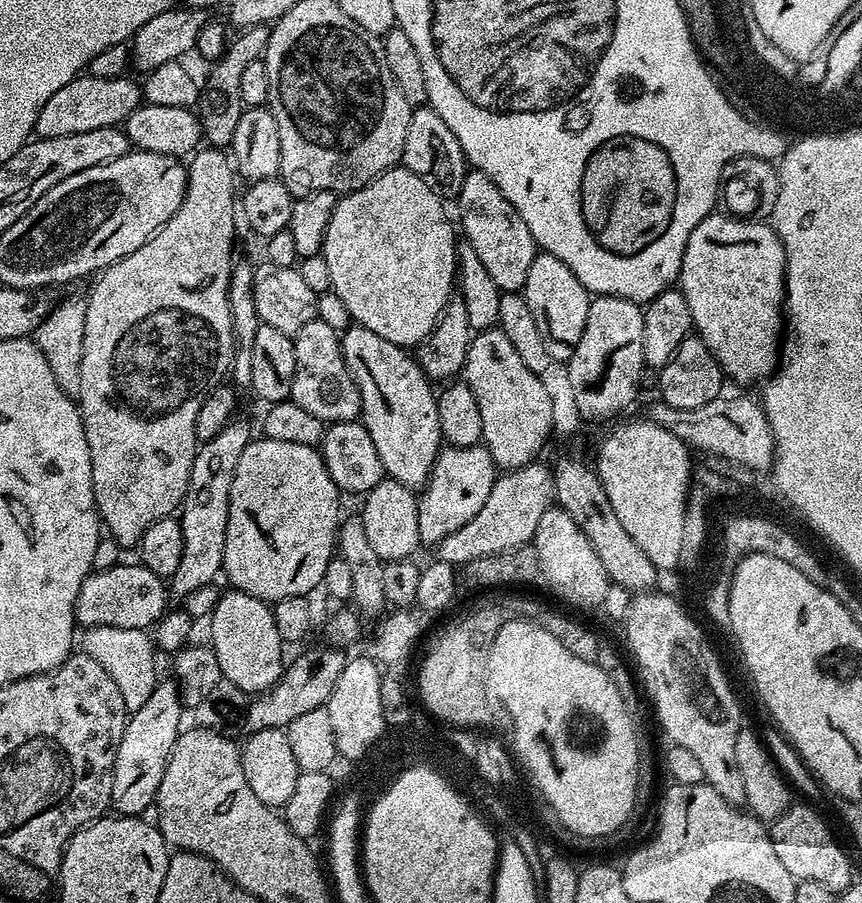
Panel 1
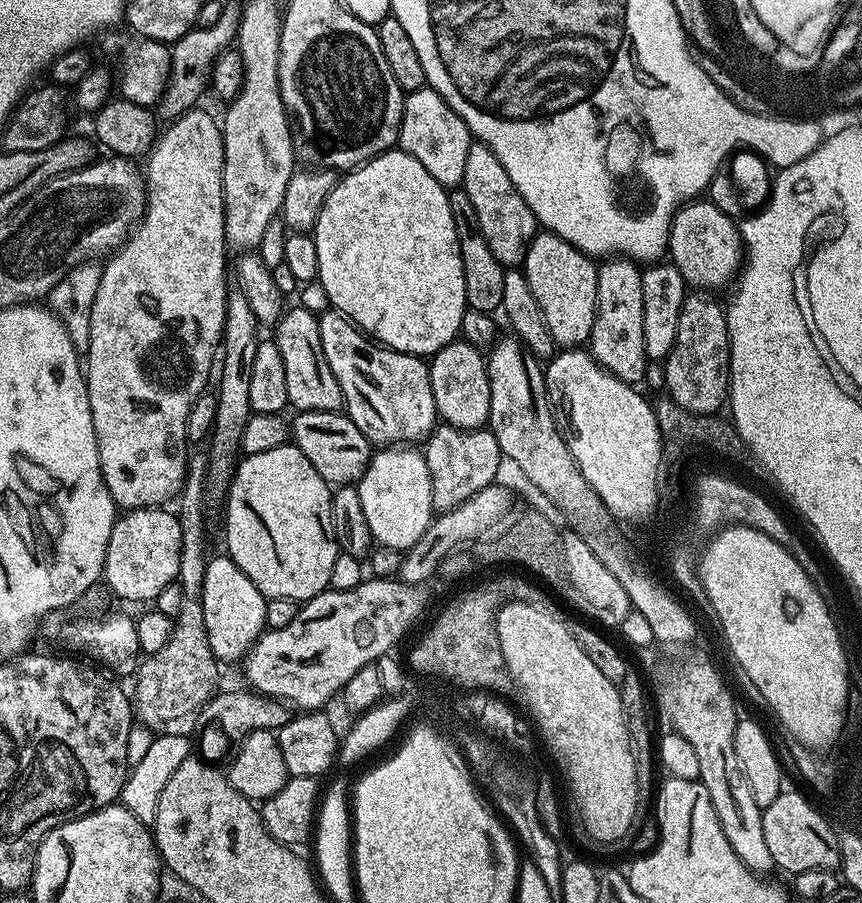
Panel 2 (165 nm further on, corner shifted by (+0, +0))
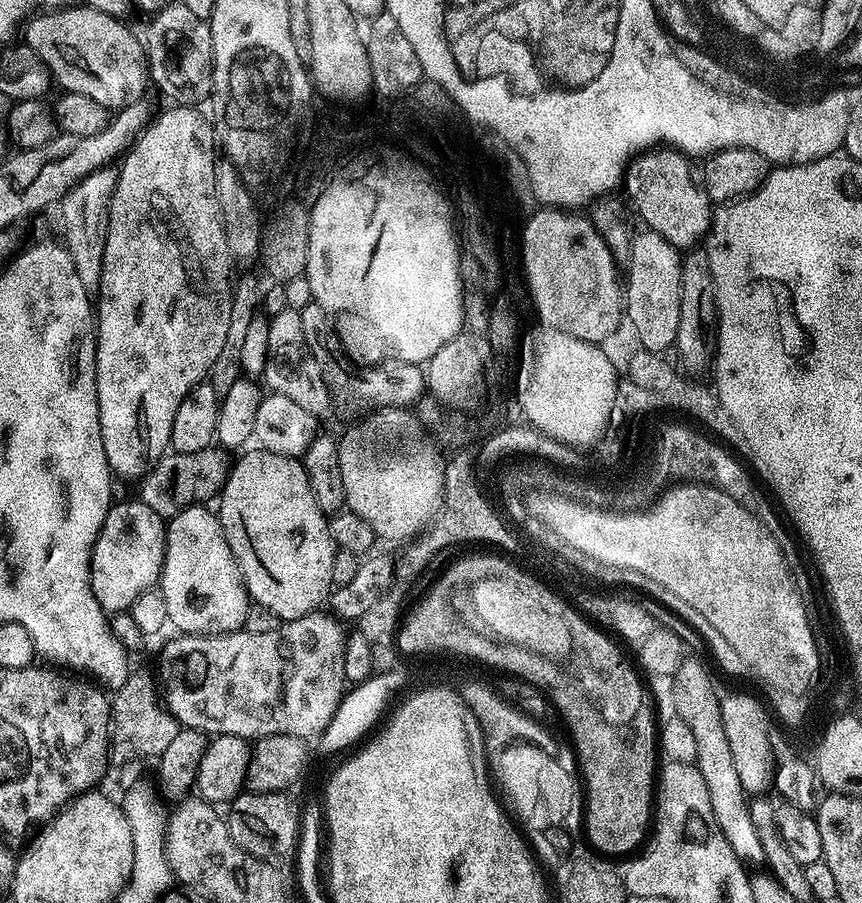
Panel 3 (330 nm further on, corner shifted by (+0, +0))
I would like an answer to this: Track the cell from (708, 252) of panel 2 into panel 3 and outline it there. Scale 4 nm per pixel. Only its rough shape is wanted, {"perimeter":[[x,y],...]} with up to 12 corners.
{"perimeter":[[650,150],[624,184],[651,231],[692,250],[714,204],[689,157]]}

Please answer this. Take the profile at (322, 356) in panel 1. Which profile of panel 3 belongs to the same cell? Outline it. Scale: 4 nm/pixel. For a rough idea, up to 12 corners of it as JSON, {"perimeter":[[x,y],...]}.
{"perimeter":[[299,311],[269,319],[262,373],[272,392],[317,418],[332,395]]}

